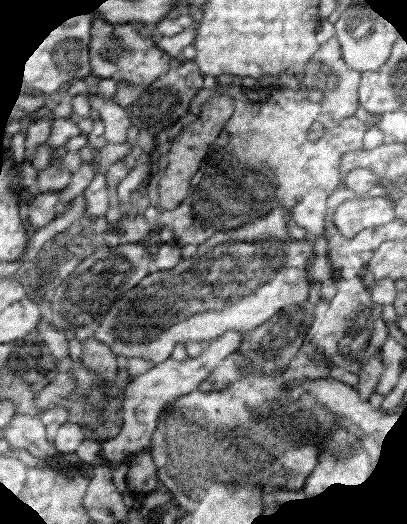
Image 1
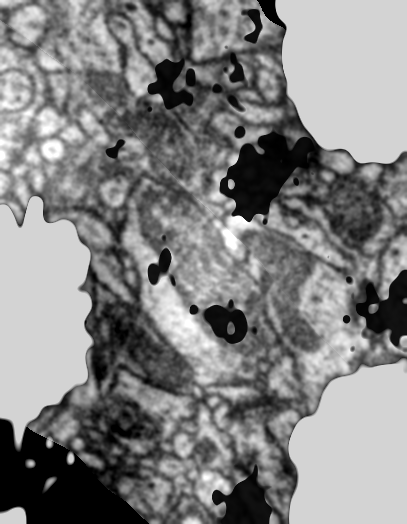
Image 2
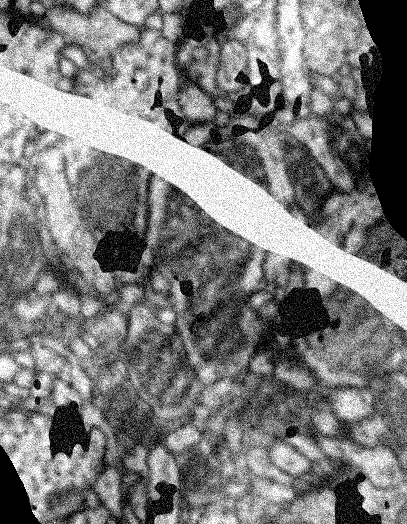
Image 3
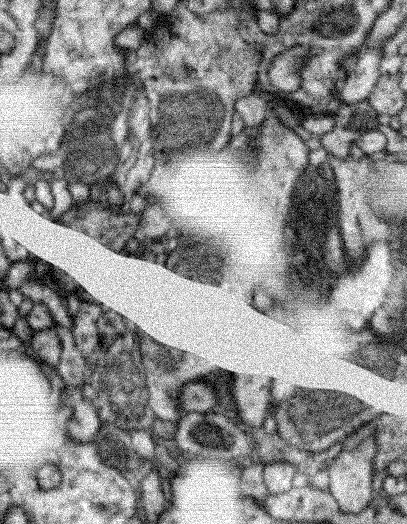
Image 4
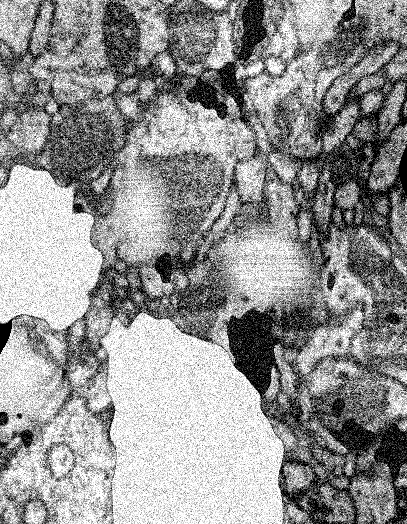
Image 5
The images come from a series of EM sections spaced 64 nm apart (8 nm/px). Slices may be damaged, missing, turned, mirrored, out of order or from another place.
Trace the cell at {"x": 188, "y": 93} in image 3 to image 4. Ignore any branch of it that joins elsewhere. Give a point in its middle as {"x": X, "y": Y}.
{"x": 252, "y": 110}

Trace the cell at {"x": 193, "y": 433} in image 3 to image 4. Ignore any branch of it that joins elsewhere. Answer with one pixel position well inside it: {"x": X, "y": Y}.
{"x": 142, "y": 443}

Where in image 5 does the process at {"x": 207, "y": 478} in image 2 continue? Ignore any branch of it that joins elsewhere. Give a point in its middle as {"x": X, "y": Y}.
{"x": 365, "y": 130}

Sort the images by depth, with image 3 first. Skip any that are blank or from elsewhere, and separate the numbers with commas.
3, 1, 2, 4, 5

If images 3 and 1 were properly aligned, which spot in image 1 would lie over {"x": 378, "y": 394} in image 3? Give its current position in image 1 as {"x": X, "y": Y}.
{"x": 161, "y": 489}

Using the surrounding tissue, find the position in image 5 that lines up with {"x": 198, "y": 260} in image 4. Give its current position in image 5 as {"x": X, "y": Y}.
{"x": 196, "y": 323}

